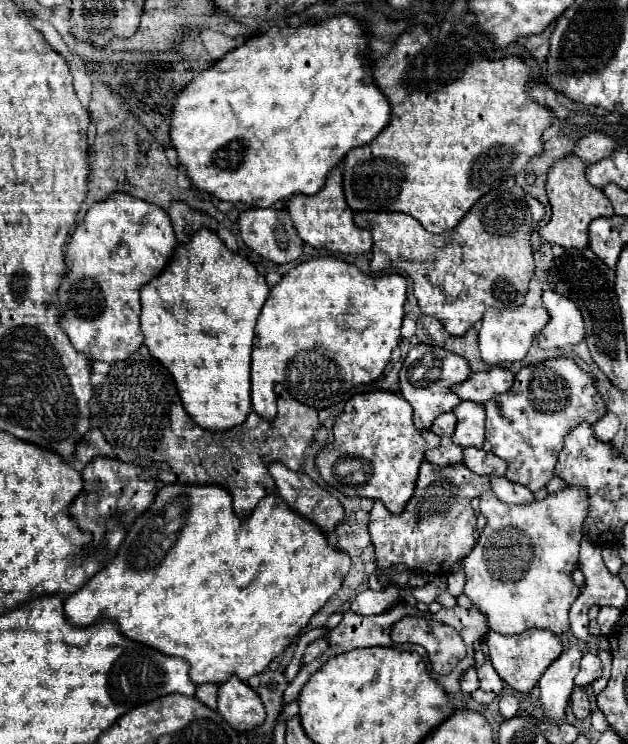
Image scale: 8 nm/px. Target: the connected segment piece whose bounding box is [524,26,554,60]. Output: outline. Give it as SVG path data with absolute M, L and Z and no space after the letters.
M554 26L546 28L546 32L542 32L542 34L534 34L534 36L528 36L528 38L524 40L524 46L532 52L534 58L544 60L544 58L548 56L548 50L550 50L550 34L552 34L552 30L554 30Z

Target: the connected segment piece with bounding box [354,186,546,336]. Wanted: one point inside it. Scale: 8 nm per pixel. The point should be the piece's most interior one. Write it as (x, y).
(486, 260)

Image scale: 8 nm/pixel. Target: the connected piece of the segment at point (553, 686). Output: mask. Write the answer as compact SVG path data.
M570 644L560 658L556 658L548 670L542 674L538 688L540 688L540 702L544 716L554 726L560 726L566 716L568 698L574 690L574 676L578 674L582 650L578 644Z

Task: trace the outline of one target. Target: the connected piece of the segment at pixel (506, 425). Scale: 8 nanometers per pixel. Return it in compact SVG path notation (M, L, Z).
M560 356L560 358L544 360L544 362L538 362L532 366L524 366L516 374L516 380L514 380L510 392L494 396L492 400L488 400L484 404L484 408L486 408L486 440L492 444L492 452L508 462L506 478L510 482L530 488L532 492L544 488L554 476L552 470L556 464L556 456L562 450L564 436L582 422L590 422L590 424L598 422L606 414L604 404L602 404L602 412L600 412L600 402L602 400L600 400L598 390L594 388L592 378L584 370L580 370L576 366L576 362L570 358Z

